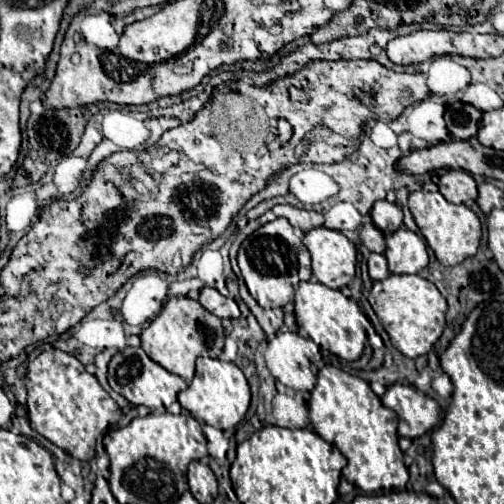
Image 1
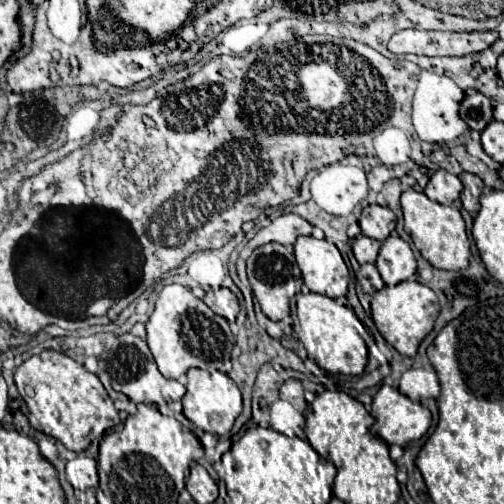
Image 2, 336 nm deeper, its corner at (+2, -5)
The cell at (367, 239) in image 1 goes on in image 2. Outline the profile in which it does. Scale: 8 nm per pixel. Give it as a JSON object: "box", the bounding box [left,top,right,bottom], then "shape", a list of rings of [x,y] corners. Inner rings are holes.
{"box":[353,236,381,264],"shape":[[[357,236],[353,240],[353,254],[355,254],[359,264],[375,262],[377,256],[379,256],[379,248],[381,248],[381,242],[367,238],[367,236]]]}

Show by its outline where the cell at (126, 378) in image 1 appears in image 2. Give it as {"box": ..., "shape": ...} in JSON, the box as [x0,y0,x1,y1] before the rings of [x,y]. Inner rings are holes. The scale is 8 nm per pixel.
{"box":[107,334,192,431],"shape":[[[121,334],[115,342],[113,348],[107,350],[107,372],[111,376],[111,386],[115,392],[121,392],[125,396],[129,396],[136,404],[147,404],[147,406],[153,406],[157,408],[163,416],[171,416],[175,418],[177,422],[181,422],[187,430],[192,431],[192,423],[184,416],[181,398],[185,394],[185,386],[177,380],[169,380],[165,378],[153,356],[151,356],[151,350],[147,346],[145,340],[133,336],[133,334]]]}

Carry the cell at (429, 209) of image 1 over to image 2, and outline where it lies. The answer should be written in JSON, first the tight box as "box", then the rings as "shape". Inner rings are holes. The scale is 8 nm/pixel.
{"box":[401,188,469,270],"shape":[[[411,188],[401,194],[401,208],[405,216],[405,232],[411,236],[415,248],[431,266],[441,270],[461,270],[469,266],[469,238],[463,216],[457,208],[437,204],[423,192],[419,194]]]}

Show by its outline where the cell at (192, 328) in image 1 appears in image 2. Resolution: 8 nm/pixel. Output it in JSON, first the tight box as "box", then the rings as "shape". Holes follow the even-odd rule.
{"box":[147,284,233,378],"shape":[[[181,284],[165,286],[155,302],[155,310],[147,320],[147,344],[165,378],[181,378],[189,368],[203,370],[231,370],[233,332],[223,316],[217,316],[203,300],[195,298],[189,288]]]}

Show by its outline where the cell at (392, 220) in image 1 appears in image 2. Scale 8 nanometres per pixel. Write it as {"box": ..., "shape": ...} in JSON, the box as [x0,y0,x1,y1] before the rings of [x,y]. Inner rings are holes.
{"box":[359,206,395,242],"shape":[[[367,206],[359,218],[361,232],[373,240],[383,242],[395,230],[395,214],[383,206]]]}

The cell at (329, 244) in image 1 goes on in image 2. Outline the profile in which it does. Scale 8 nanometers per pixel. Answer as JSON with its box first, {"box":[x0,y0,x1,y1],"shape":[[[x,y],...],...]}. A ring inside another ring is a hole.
{"box":[295,236,349,298],"shape":[[[299,236],[295,242],[295,258],[303,282],[311,292],[329,298],[341,298],[347,294],[349,270],[335,244],[315,240],[313,236]]]}

